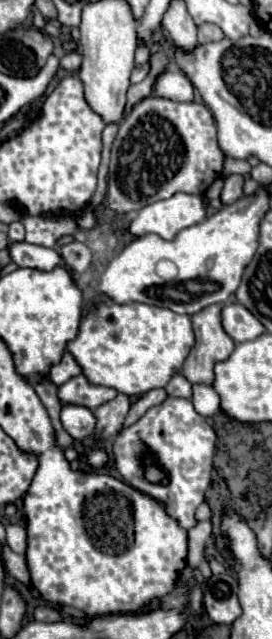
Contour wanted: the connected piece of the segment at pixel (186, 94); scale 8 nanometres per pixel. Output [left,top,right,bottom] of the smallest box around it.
[155,71,193,101]

